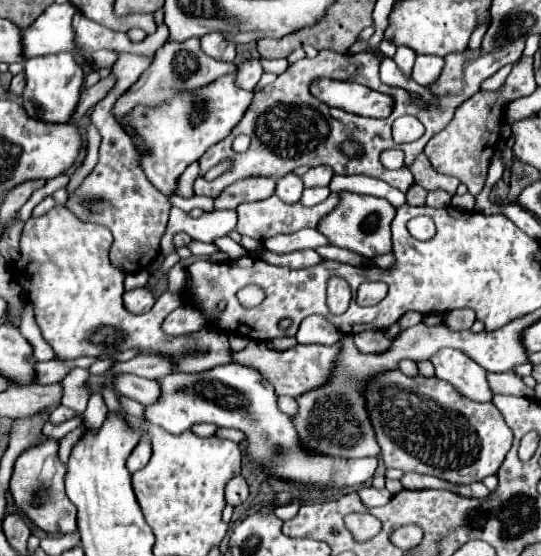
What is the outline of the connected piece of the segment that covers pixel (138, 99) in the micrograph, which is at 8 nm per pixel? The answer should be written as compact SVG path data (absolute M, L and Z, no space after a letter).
M190 38L186 42L172 42L168 40L158 52L156 58L152 60L150 68L138 78L138 82L128 88L128 92L124 92L114 108L114 116L120 118L126 112L130 112L130 108L134 108L136 104L146 104L146 106L154 106L160 104L162 100L166 100L170 90L182 90L182 88L198 88L202 84L210 84L210 80L216 80L218 76L226 74L226 72L234 72L236 66L232 62L222 62L216 58L210 58L208 54L202 52L200 48L200 38Z

